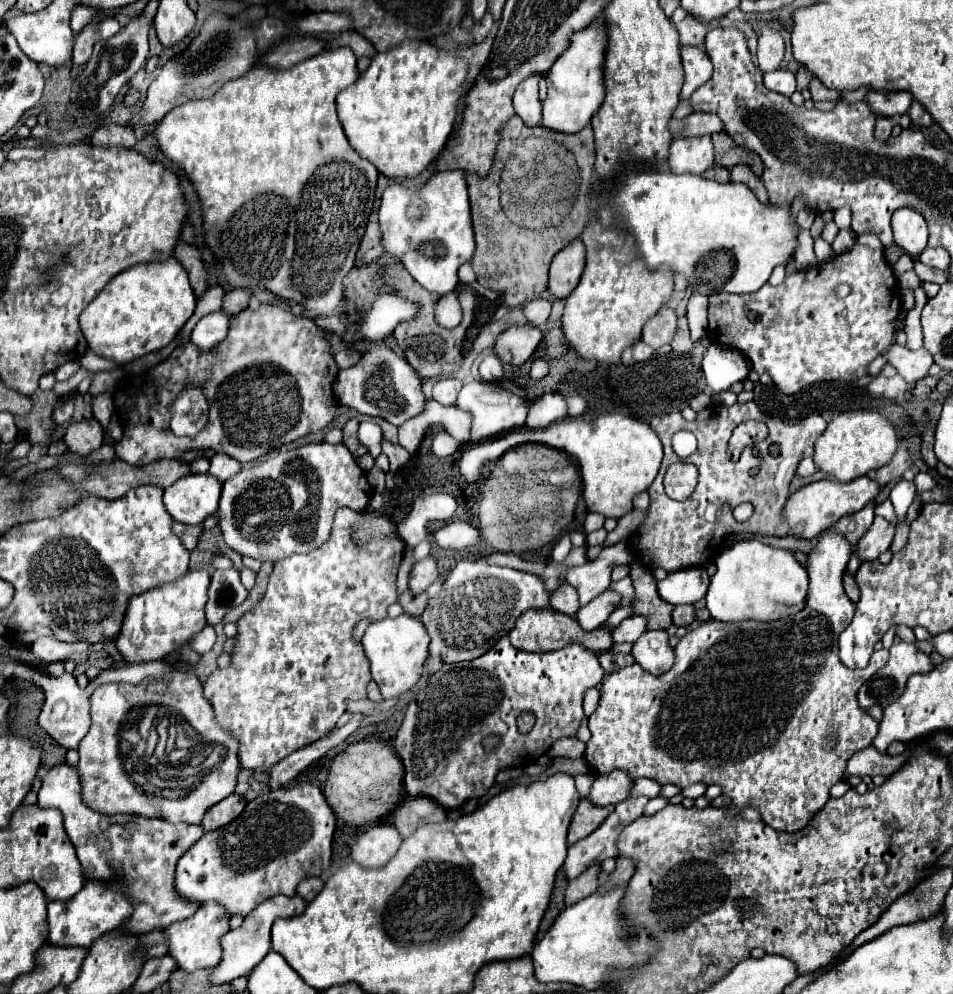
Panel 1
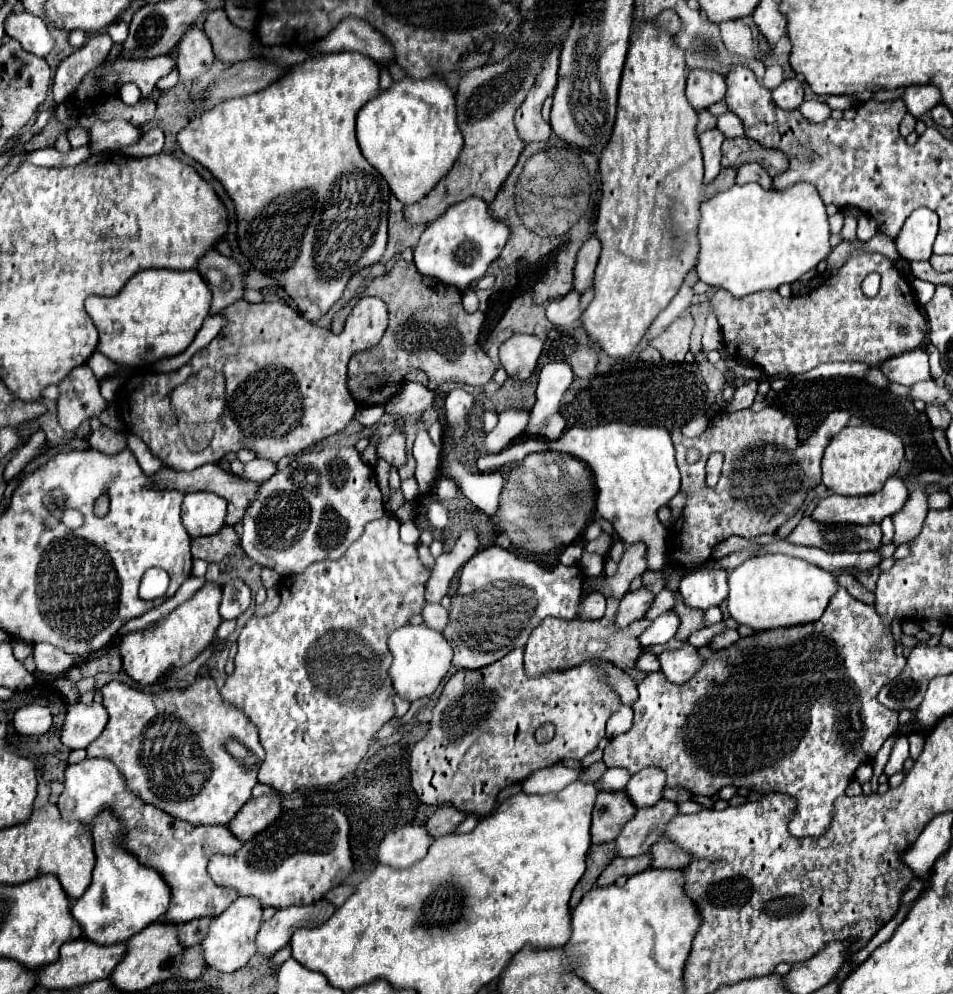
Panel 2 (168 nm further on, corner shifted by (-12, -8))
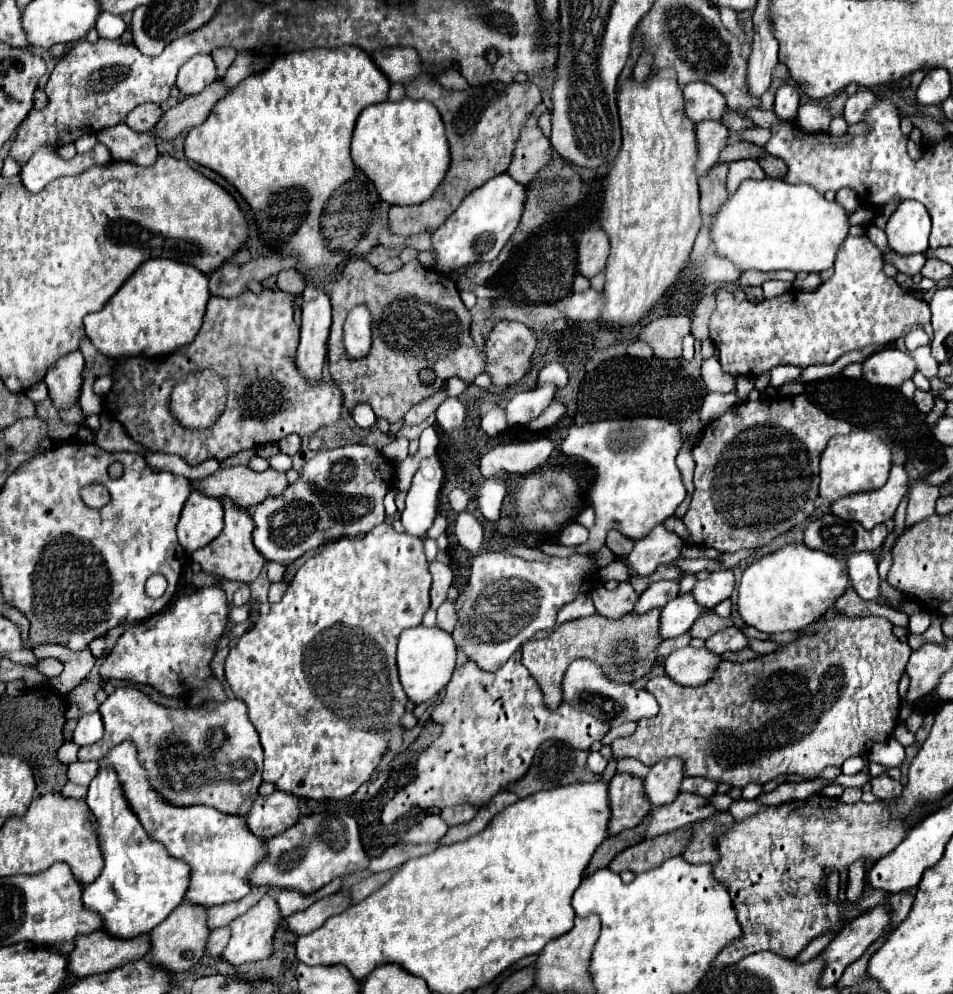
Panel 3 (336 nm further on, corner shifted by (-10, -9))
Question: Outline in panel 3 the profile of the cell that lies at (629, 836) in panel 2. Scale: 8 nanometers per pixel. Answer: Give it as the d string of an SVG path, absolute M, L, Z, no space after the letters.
M679 793L673 803L663 807L651 807L649 811L649 825L645 829L645 839L659 837L663 833L677 831L689 823L695 823L697 819L705 819L713 815L715 809L707 803L705 797L693 795L693 793Z

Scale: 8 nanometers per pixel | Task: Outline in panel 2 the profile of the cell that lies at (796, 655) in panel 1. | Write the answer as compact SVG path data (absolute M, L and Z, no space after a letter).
M839 588L837 594L831 598L825 614L817 622L795 626L795 628L765 630L765 632L757 632L753 636L741 638L737 644L717 652L715 658L711 658L687 684L669 684L669 680L663 676L663 672L647 674L647 678L643 682L639 682L639 686L637 686L639 698L633 704L633 712L635 712L633 728L629 732L619 734L609 740L609 746L605 748L605 754L603 754L603 762L609 768L627 768L631 774L635 774L647 766L657 766L657 768L665 770L667 786L673 786L673 788L679 786L679 788L691 790L695 796L715 796L719 792L717 784L719 784L719 788L735 784L735 786L745 786L745 788L751 788L757 792L785 792L799 800L797 814L789 822L789 832L793 836L819 836L829 828L829 822L833 818L833 802L845 794L845 788L853 780L857 766L861 762L871 762L875 758L875 754L879 752L879 748L883 746L883 742L891 734L895 734L895 730L899 728L899 722L897 722L899 712L881 706L877 700L877 694L885 684L889 684L905 668L905 664L907 664L905 656L895 654L895 638L893 638L891 628L885 626L885 622L875 612L875 608L855 600L853 596L849 596L849 592L845 588Z

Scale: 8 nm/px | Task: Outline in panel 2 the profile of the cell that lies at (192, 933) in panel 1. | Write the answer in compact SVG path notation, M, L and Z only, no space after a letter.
M251 896L237 898L237 902L233 902L223 914L219 914L211 922L209 932L207 932L205 940L201 942L207 966L217 968L221 972L235 972L235 970L243 968L257 952L255 936L263 924L261 916L263 916L263 906L257 898L251 898Z

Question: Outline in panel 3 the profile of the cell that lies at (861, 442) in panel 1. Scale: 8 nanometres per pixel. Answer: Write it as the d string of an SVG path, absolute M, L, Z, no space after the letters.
M853 429L847 435L835 435L829 439L827 449L821 455L819 495L829 501L835 501L853 493L881 489L887 483L889 469L891 469L891 449L875 433Z

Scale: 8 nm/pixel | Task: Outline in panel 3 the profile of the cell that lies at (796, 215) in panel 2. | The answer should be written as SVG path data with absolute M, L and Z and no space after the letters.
M765 177L761 181L747 179L739 189L727 199L711 221L711 241L719 257L729 259L741 273L745 271L809 271L819 273L835 263L835 253L843 239L847 237L847 213L835 201L829 203L821 193L809 185L789 185L781 179Z

